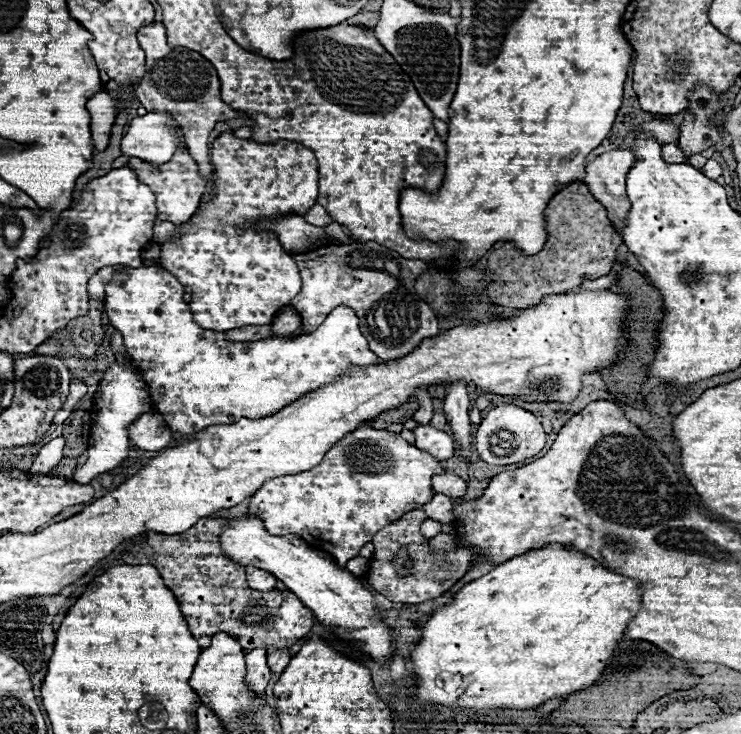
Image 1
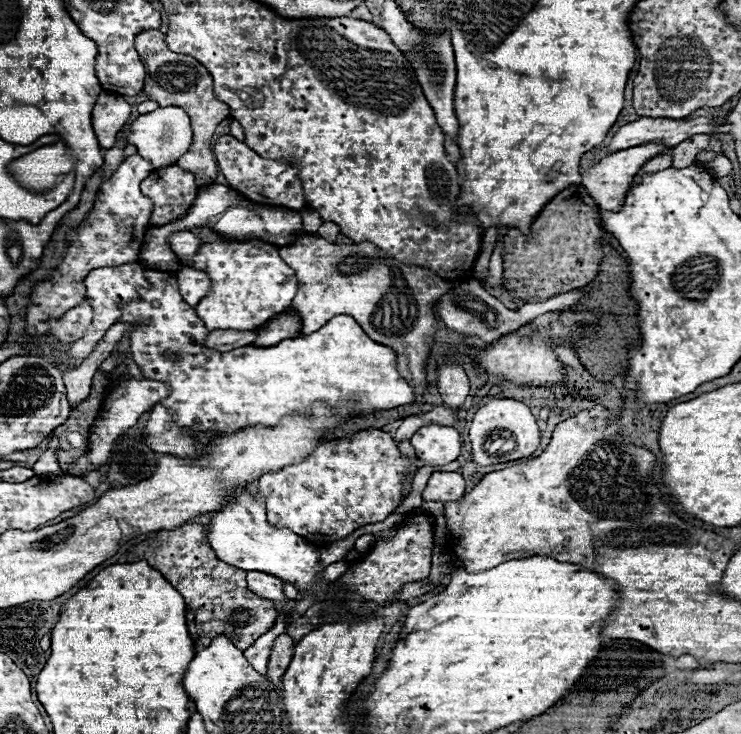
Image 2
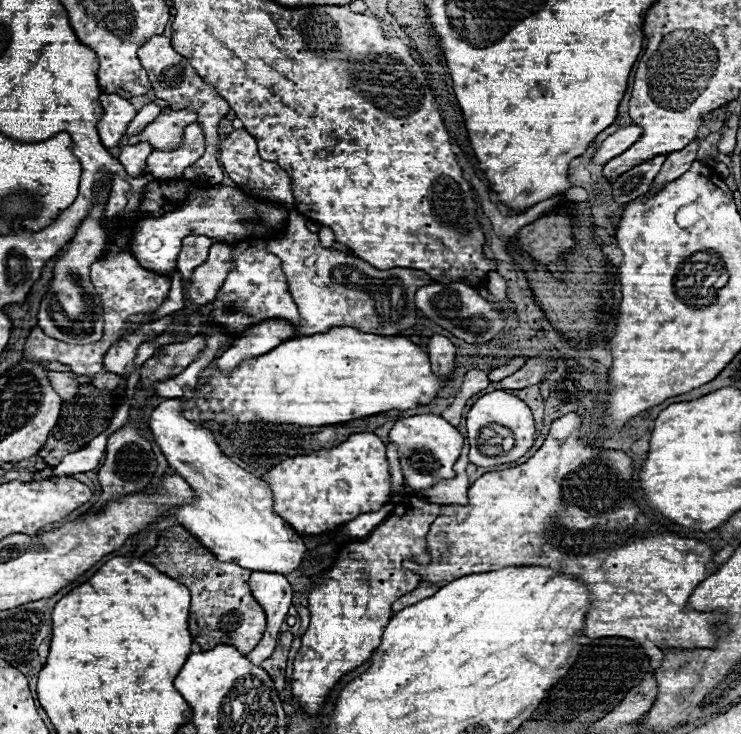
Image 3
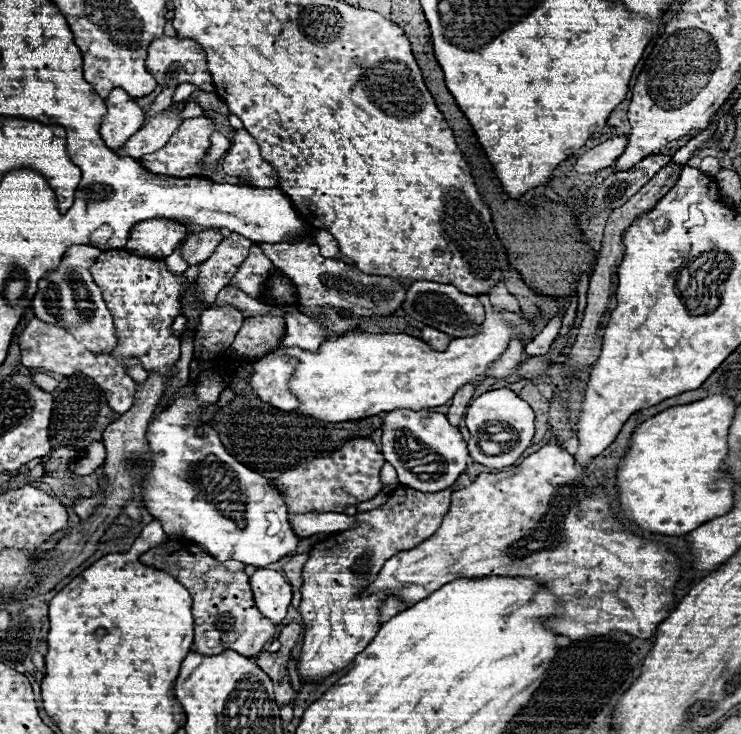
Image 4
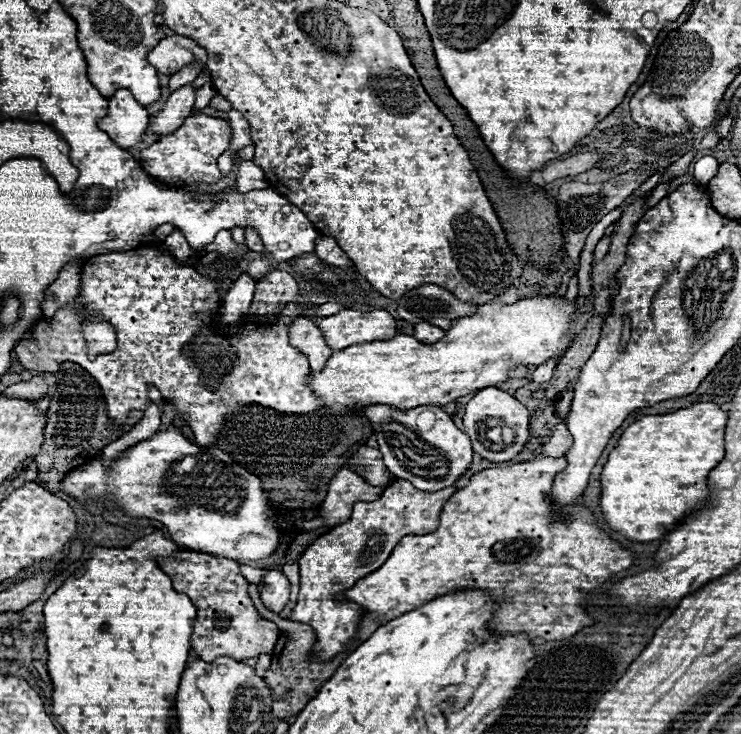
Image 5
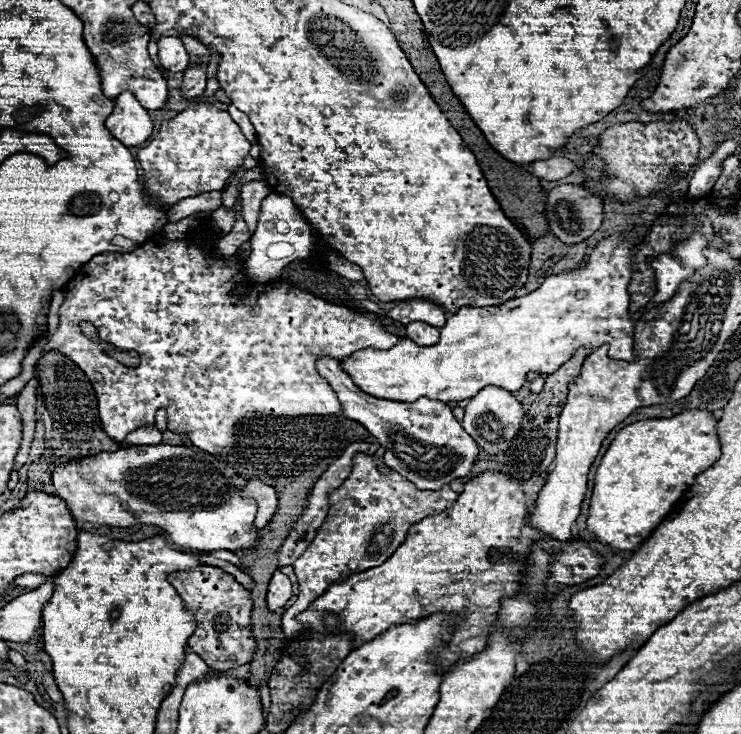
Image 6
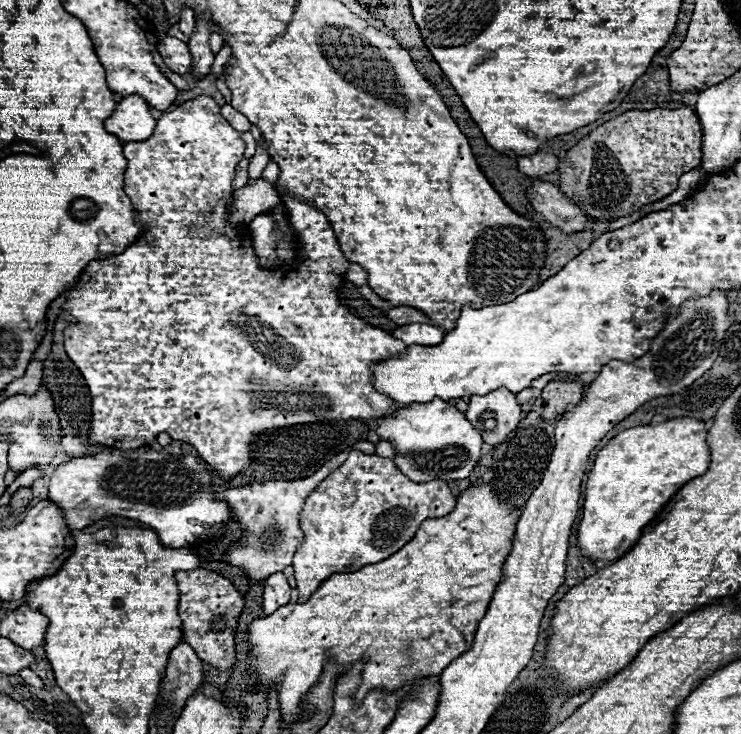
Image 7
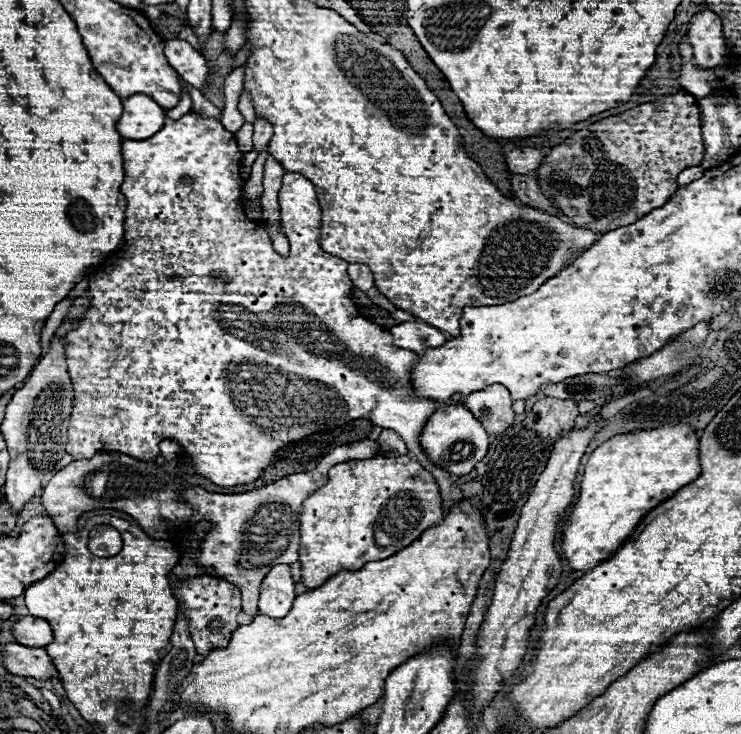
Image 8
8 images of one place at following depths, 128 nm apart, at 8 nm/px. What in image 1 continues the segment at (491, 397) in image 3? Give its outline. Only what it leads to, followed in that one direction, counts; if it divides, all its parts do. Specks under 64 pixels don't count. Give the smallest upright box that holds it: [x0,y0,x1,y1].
[474,406,546,466]

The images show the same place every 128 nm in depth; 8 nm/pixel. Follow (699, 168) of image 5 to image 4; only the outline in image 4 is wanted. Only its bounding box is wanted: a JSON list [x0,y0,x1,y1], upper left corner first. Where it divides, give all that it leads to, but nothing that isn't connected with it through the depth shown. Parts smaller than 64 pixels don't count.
[700,156,722,176]

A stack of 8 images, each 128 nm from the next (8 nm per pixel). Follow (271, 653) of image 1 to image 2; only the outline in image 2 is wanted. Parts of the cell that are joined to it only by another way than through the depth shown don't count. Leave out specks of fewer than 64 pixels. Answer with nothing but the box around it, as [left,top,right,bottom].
[268,634,294,686]

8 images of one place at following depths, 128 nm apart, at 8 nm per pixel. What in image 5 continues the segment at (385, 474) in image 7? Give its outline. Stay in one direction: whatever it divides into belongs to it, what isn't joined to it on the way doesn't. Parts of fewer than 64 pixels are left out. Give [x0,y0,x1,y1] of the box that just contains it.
[290,480,454,662]

